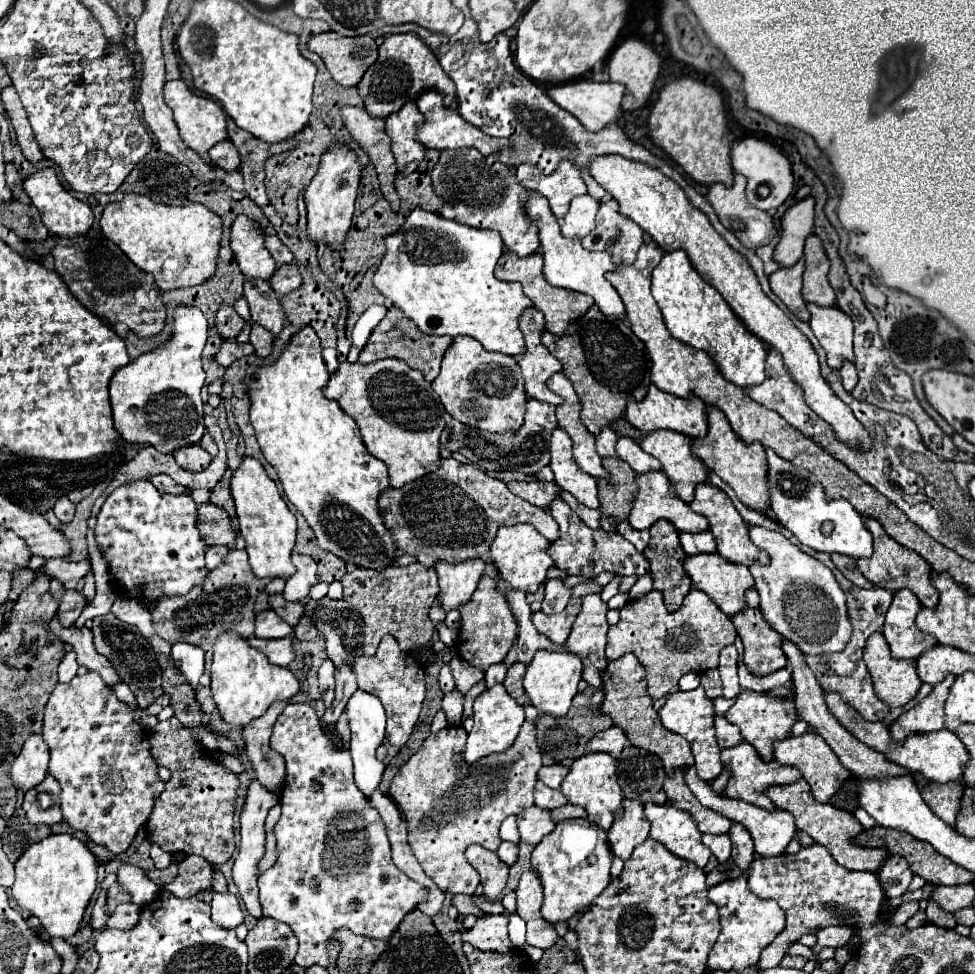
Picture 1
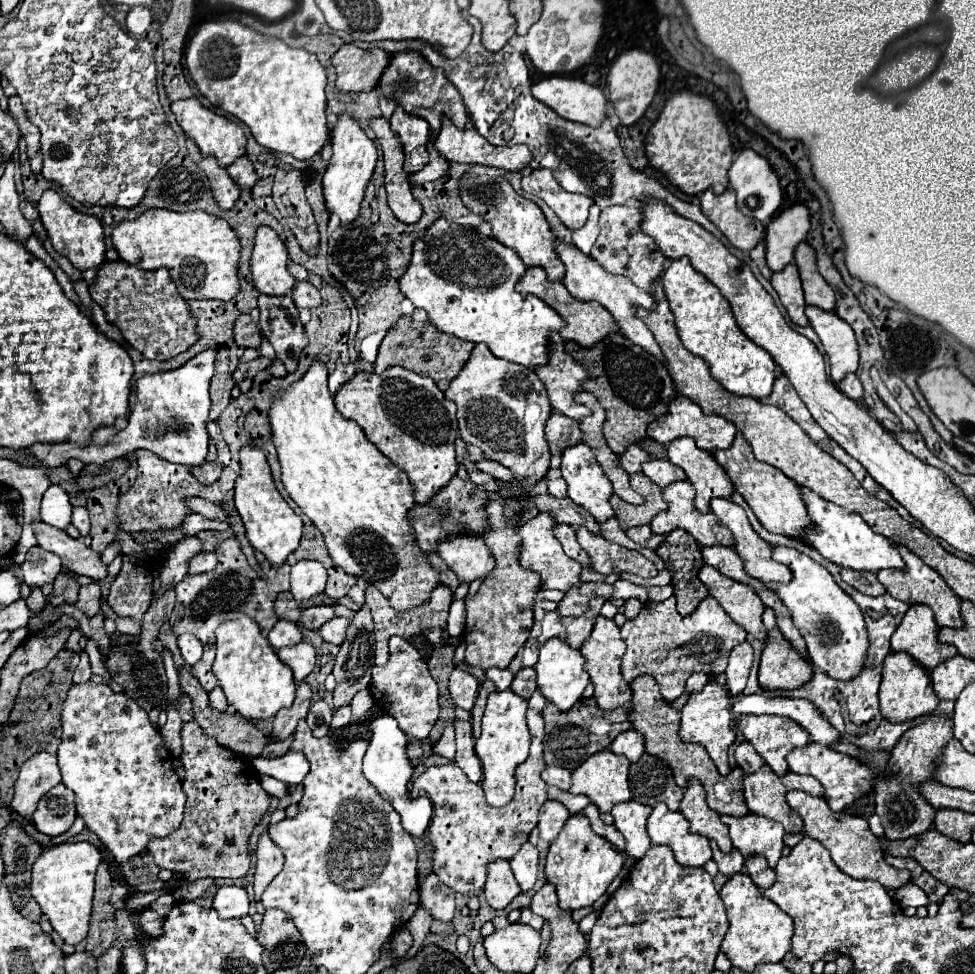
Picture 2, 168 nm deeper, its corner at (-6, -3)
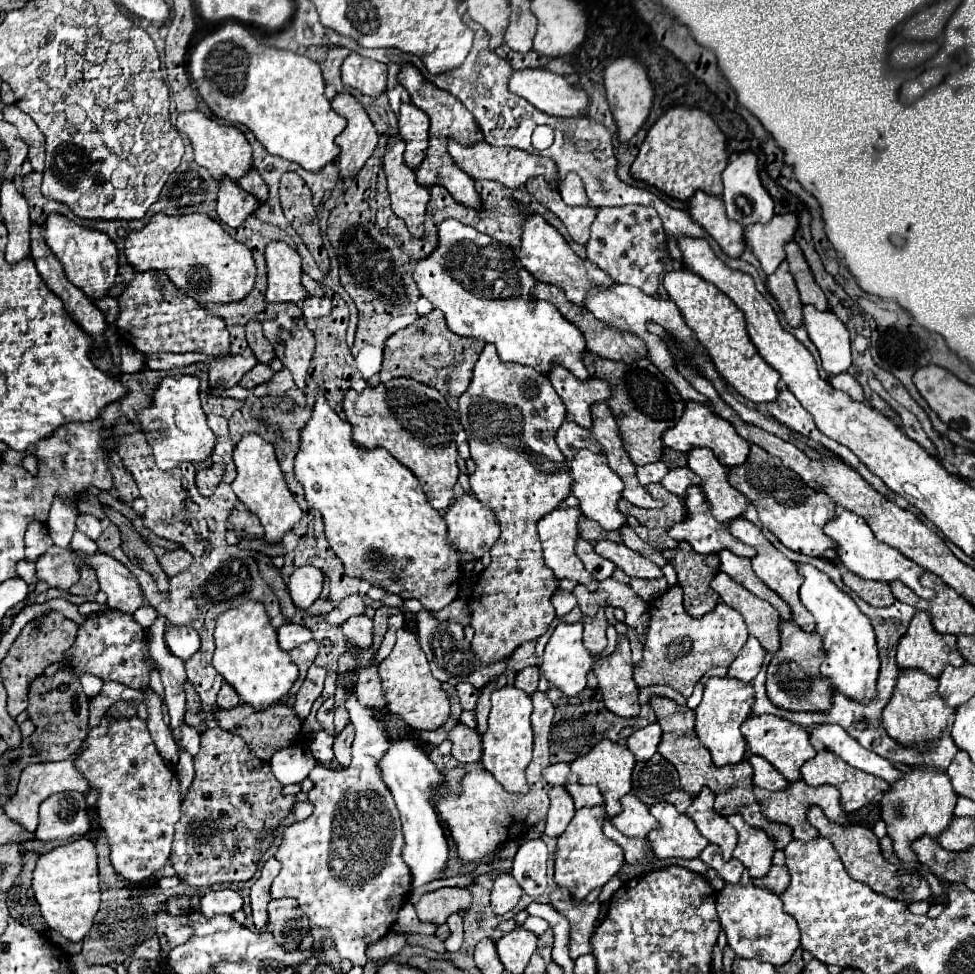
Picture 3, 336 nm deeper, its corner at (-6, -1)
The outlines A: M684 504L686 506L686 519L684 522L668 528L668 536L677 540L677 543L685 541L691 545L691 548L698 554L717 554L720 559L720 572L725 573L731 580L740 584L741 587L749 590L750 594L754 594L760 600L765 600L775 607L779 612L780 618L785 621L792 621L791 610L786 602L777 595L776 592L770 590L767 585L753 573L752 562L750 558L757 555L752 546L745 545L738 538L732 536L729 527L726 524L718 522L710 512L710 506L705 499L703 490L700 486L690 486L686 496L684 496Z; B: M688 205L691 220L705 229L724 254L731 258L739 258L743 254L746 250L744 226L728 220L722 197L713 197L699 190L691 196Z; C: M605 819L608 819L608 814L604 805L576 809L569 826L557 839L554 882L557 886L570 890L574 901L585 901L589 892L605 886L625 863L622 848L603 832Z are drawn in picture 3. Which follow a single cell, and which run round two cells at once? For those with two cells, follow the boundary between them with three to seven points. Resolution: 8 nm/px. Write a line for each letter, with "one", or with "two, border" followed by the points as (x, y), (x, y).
A: two, border (717, 554), (723, 549), (727, 549), (749, 559)
B: one
C: one

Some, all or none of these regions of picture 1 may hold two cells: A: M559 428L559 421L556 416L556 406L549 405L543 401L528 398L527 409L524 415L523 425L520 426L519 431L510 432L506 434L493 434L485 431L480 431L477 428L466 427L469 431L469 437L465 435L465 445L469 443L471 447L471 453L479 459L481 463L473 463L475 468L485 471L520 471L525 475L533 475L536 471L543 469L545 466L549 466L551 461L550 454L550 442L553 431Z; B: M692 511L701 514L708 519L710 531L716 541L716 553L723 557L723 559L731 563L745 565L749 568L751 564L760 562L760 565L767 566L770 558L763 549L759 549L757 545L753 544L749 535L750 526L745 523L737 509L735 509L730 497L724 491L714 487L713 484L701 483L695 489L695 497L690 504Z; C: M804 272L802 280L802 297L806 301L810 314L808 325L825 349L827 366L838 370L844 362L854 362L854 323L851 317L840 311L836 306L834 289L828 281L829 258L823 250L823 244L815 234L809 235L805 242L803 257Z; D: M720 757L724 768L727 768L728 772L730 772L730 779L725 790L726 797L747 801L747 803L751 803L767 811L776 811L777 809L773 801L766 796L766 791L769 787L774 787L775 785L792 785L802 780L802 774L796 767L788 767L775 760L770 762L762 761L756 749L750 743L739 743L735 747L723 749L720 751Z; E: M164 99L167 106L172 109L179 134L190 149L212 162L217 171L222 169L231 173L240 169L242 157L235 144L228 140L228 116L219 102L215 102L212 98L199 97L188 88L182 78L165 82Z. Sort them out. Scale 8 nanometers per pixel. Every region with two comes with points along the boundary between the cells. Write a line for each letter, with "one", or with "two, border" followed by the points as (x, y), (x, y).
A: one
B: one
C: two, border (806, 303), (815, 302), (821, 306), (835, 306)
D: one
E: two, border (227, 140), (221, 140), (215, 144), (207, 152), (207, 158)

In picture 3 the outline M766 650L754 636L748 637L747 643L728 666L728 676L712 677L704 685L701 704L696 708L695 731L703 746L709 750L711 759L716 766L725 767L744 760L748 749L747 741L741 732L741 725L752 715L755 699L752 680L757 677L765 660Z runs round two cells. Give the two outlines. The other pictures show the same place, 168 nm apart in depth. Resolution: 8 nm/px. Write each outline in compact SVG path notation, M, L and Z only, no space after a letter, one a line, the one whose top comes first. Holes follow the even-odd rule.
M754 636L748 637L747 643L736 655L735 660L728 666L730 678L736 678L743 683L752 683L757 677L765 660L766 650Z
M728 675L725 678L709 678L704 685L702 702L694 710L695 731L716 766L725 767L744 760L748 745L741 732L741 725L752 715L754 703L756 699L752 683L743 683Z

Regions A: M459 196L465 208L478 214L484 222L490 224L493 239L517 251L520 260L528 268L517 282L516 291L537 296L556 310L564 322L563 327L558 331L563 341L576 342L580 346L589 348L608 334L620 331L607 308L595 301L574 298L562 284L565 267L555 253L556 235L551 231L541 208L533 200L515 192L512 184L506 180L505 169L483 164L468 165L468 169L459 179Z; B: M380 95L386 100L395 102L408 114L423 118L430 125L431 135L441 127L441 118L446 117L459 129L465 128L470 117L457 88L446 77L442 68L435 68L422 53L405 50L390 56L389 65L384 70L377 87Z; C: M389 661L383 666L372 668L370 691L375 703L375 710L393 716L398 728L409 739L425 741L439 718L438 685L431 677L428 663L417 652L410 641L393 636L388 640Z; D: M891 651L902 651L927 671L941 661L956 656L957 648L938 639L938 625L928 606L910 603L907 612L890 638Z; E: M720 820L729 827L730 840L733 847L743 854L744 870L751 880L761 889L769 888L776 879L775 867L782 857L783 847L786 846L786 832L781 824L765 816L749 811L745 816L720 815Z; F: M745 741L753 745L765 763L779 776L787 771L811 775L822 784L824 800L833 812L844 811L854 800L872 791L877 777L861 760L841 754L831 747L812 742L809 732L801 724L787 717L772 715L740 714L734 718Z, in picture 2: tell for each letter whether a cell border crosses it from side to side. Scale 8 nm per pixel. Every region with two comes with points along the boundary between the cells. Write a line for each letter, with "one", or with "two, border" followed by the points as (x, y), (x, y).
A: two, border (528, 267), (540, 265), (550, 279), (561, 281)
B: one
C: one
D: one
E: two, border (745, 858), (752, 853), (760, 853), (766, 859), (768, 865), (774, 869)
F: two, border (810, 741), (800, 748), (793, 749), (785, 757), (788, 770)

